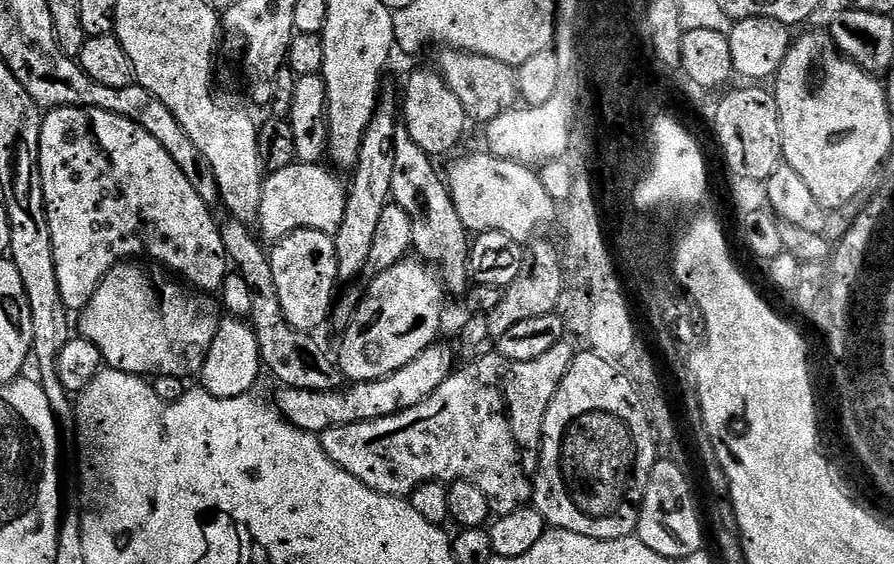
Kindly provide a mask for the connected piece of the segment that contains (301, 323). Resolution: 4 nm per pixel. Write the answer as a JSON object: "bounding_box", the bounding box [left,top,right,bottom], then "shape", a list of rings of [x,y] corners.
{"bounding_box":[268,227,338,329],"shape":[[[323,227],[298,228],[271,245],[268,261],[274,276],[274,291],[278,296],[284,317],[295,328],[315,329],[315,324],[327,314],[328,307],[332,304],[332,287],[338,284],[335,239]]]}

